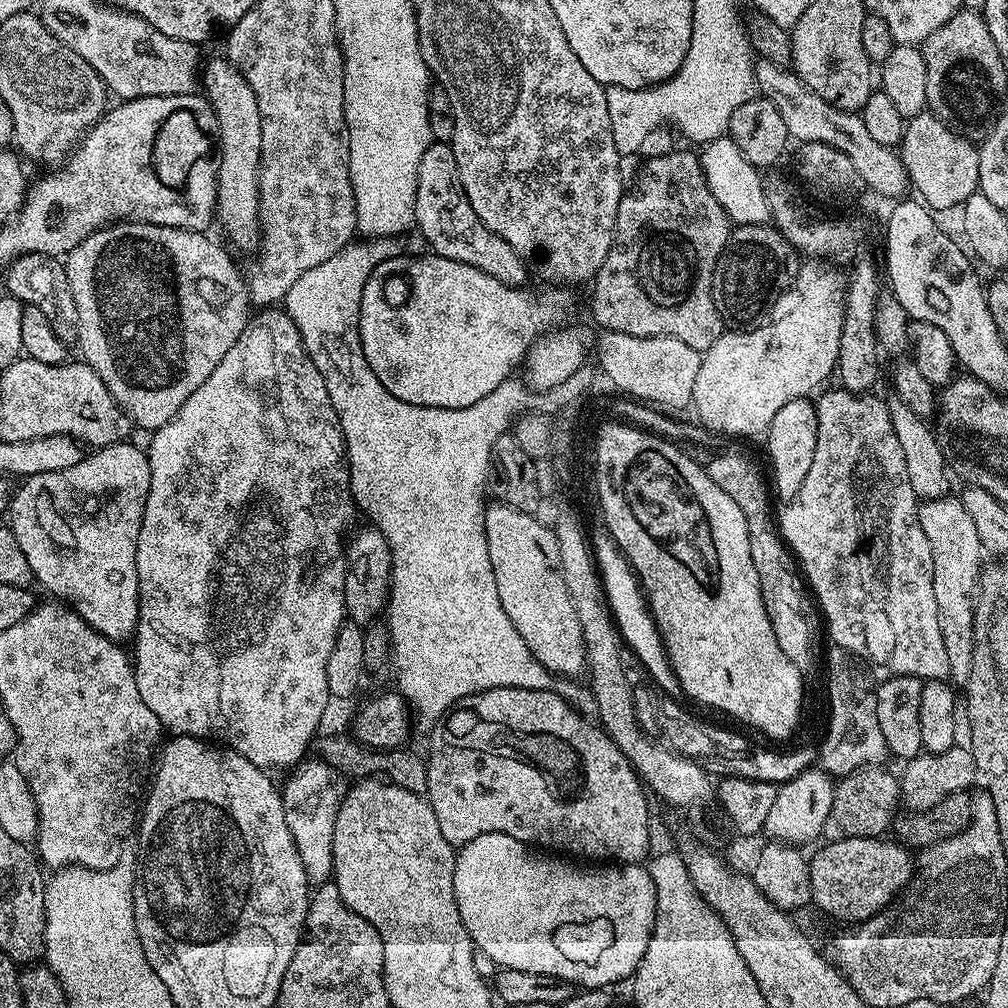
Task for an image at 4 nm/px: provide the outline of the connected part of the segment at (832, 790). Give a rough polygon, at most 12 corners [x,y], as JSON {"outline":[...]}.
{"outline":[[813,766],[776,789],[772,842],[815,845],[836,797]]}

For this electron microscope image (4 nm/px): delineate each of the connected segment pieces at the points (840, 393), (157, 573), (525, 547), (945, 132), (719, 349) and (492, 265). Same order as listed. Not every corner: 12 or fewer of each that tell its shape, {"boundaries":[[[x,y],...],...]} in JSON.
{"boundaries":[[[833,388],[781,537],[835,647],[944,680],[888,405]],[[276,306],[146,444],[138,694],[265,770],[358,509]],[[492,502],[502,610],[553,674],[588,655],[555,531]],[[925,110],[898,145],[915,195],[937,213],[980,186],[980,150]],[[805,259],[781,320],[703,352],[698,420],[767,433],[836,372],[845,277]],[[451,143],[418,164],[415,227],[435,255],[509,288],[529,265],[462,190]]]}

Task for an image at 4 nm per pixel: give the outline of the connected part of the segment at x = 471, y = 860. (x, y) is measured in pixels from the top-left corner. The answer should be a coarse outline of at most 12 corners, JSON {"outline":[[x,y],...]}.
{"outline":[[506,834],[454,898],[501,969],[607,989],[656,921],[643,863],[579,868]]}

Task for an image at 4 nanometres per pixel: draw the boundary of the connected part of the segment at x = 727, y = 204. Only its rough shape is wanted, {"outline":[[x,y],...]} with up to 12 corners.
{"outline":[[725,134],[699,158],[733,225],[771,221],[765,177]]}

